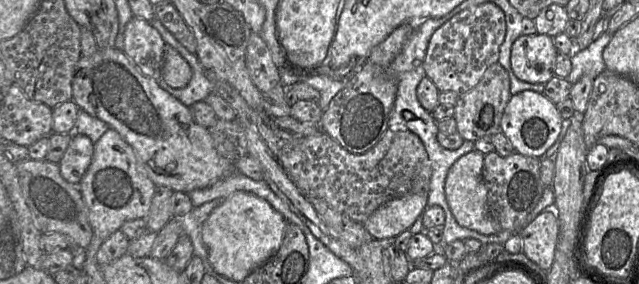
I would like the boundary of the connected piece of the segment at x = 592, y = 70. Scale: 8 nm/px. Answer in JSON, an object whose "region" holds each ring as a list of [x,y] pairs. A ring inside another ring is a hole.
{"region":[[[603,32],[598,38],[594,39],[585,49],[573,52],[570,55],[572,69],[567,76],[567,80],[574,84],[583,76],[595,79],[606,69],[602,53],[612,39],[613,34]]]}

